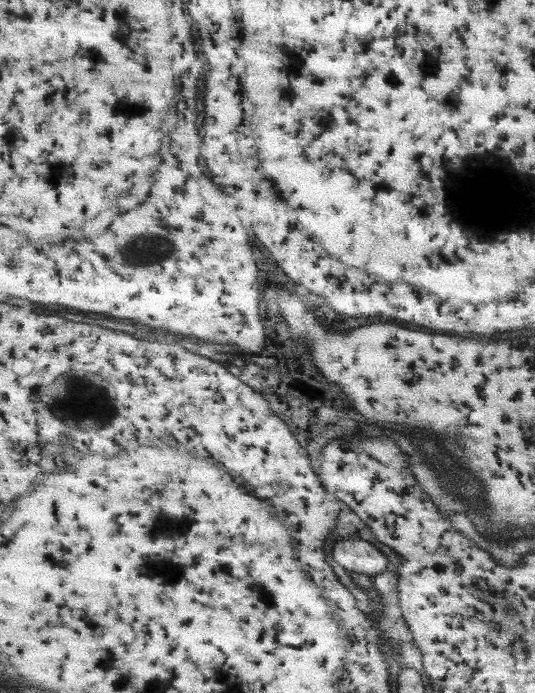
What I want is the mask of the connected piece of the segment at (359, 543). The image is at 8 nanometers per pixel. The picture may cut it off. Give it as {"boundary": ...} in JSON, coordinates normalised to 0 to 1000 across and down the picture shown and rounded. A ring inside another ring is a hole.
{"boundary":[[[637,776],[626,785],[622,802],[649,823],[686,828],[695,834],[727,817],[727,805],[693,782],[682,782],[675,776]]]}

